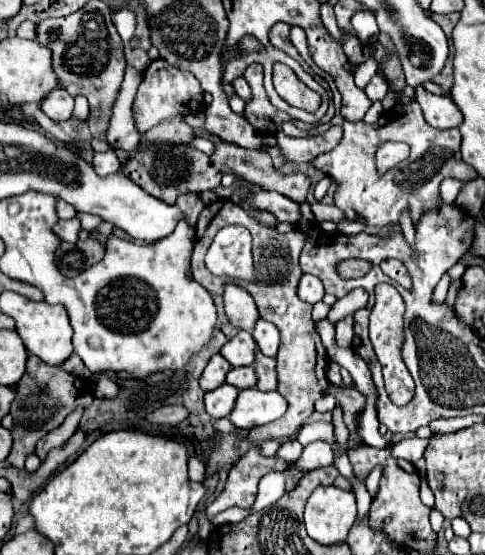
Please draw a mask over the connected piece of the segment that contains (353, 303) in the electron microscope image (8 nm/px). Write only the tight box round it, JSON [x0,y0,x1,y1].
[327,289,369,325]

